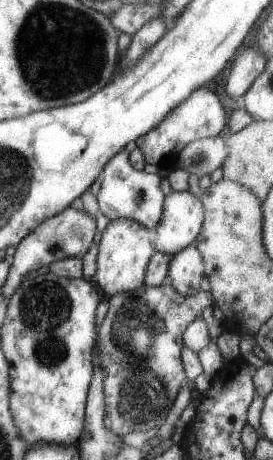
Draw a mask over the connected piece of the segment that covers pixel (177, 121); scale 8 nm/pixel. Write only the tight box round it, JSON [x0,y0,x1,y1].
[133,87,226,192]

